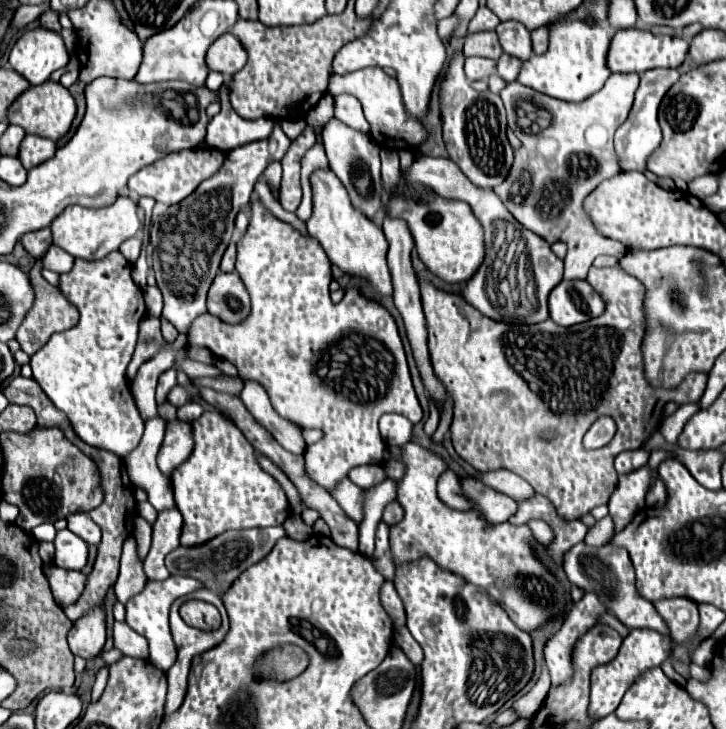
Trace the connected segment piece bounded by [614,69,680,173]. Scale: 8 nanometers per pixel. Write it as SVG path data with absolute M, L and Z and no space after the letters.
M650 69L650 71L642 73L634 107L632 107L628 119L618 127L616 137L614 137L614 149L618 155L620 171L640 171L640 173L648 171L648 167L646 167L648 157L662 141L662 131L660 131L660 125L656 119L658 105L660 105L662 97L666 95L666 91L678 81L678 77L680 77L680 73L676 69Z

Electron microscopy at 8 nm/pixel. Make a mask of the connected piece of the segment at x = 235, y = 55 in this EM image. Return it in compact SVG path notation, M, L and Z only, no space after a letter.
M226 33L216 39L207 51L206 64L210 71L218 71L222 75L234 75L246 65L246 51L238 41Z

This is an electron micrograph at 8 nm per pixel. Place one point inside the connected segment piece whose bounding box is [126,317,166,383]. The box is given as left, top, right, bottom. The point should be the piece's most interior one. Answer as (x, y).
(150, 339)

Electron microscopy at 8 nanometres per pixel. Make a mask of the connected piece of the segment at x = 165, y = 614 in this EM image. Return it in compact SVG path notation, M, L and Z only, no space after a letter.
M168 577L164 581L148 581L144 591L126 603L126 623L136 633L146 637L146 641L150 645L150 663L162 671L168 671L172 663L176 661L176 647L170 637L170 605L176 597L188 595L188 591L196 591L198 587L200 587L200 583L196 579L184 579L184 577Z

